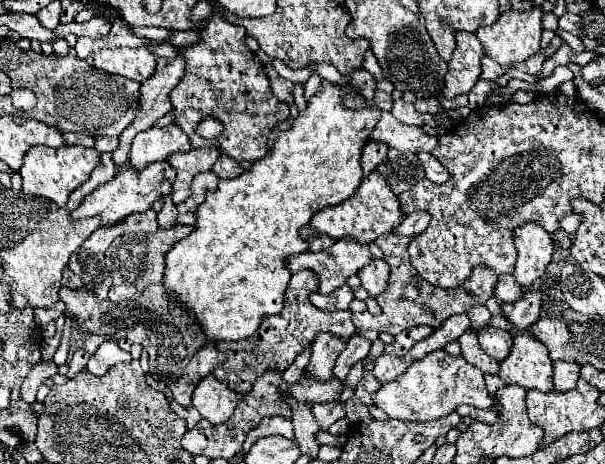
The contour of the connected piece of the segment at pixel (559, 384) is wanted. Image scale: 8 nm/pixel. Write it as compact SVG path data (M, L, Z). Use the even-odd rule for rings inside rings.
M564 361L554 363L554 375L552 375L554 391L564 393L564 391L574 389L576 381L580 377L578 371L580 371L580 365L576 365L576 363L564 363Z

